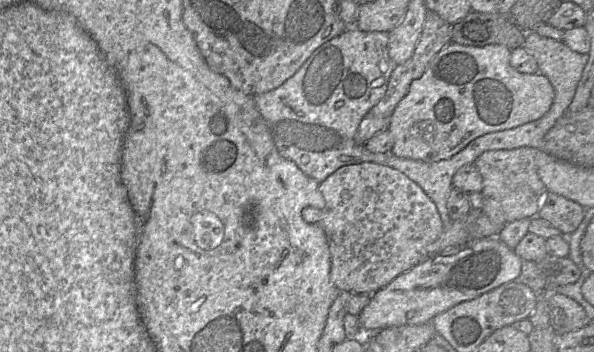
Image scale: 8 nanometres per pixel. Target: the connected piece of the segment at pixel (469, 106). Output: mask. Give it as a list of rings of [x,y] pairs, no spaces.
[[[450,42],[428,64],[423,75],[414,80],[408,93],[390,115],[388,131],[393,137],[393,155],[424,162],[446,160],[470,142],[487,133],[504,131],[538,120],[551,108],[554,89],[539,74],[523,74],[510,65],[511,50],[504,45],[465,46]]]

